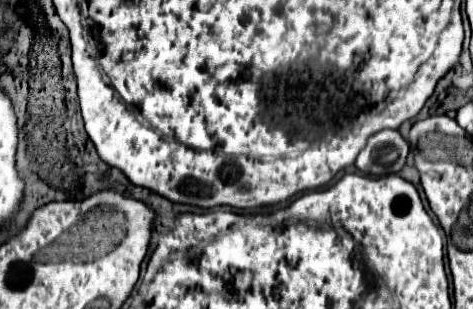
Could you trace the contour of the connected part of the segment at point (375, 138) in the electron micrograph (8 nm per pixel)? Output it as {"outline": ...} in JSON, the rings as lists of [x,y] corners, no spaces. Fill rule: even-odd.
{"outline":[[[378,131],[366,143],[356,159],[356,167],[366,175],[398,173],[408,157],[408,143],[398,131]]]}

